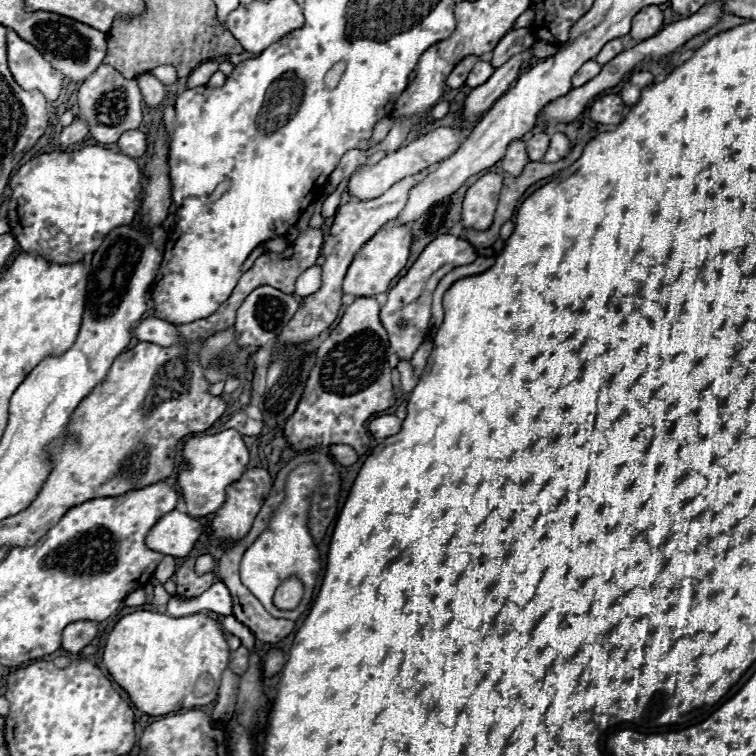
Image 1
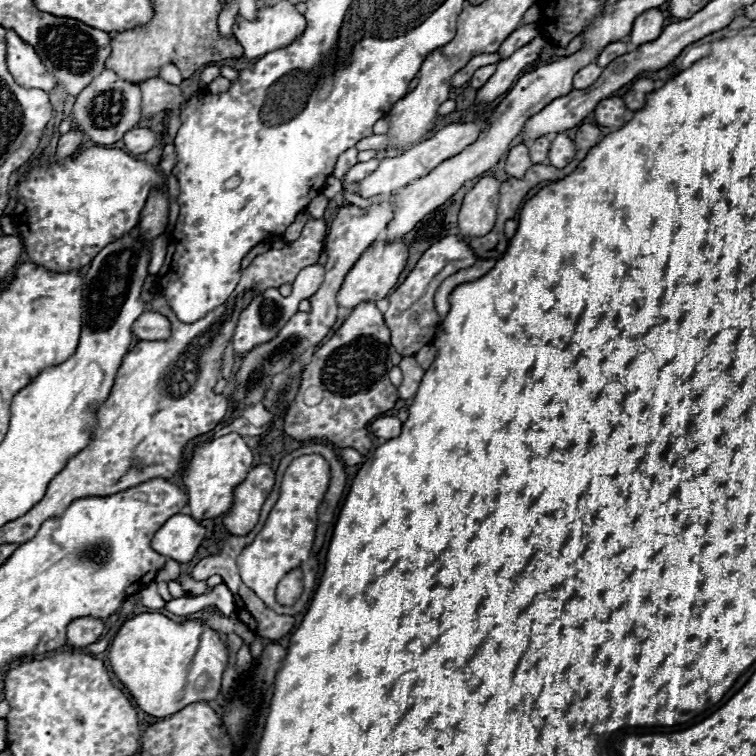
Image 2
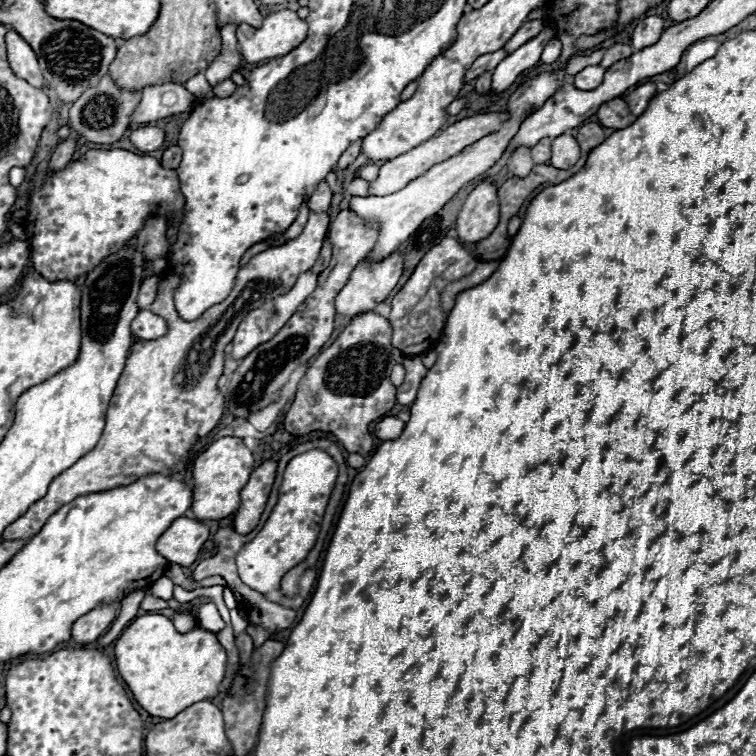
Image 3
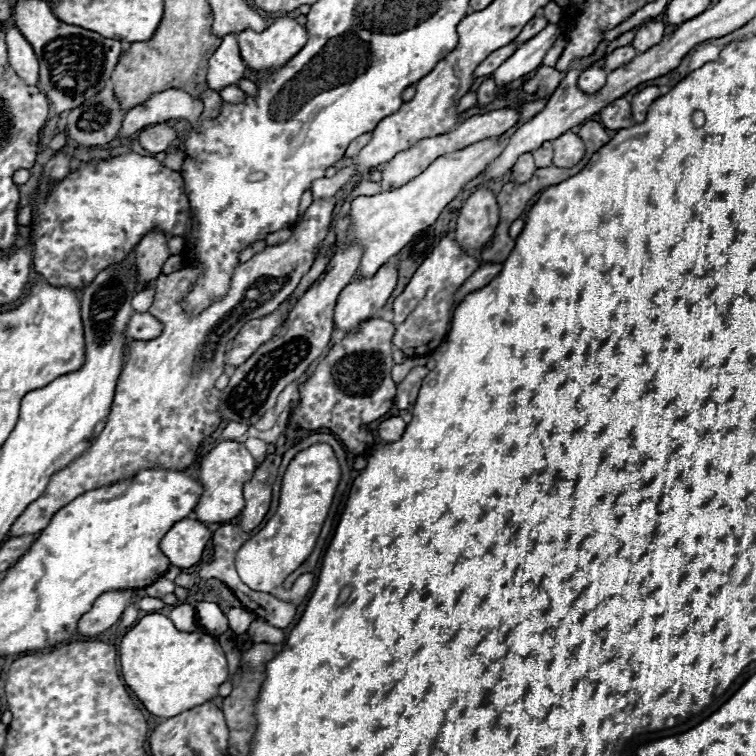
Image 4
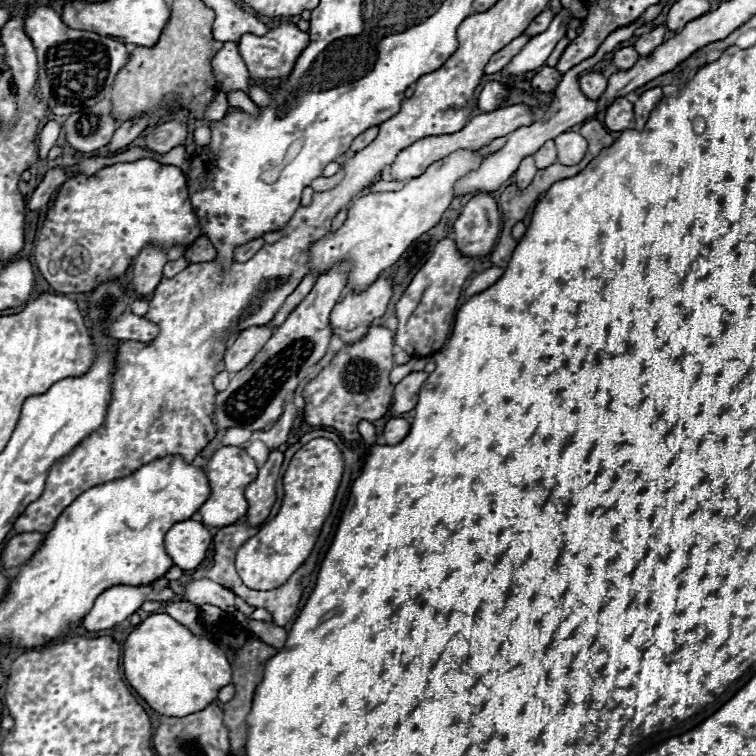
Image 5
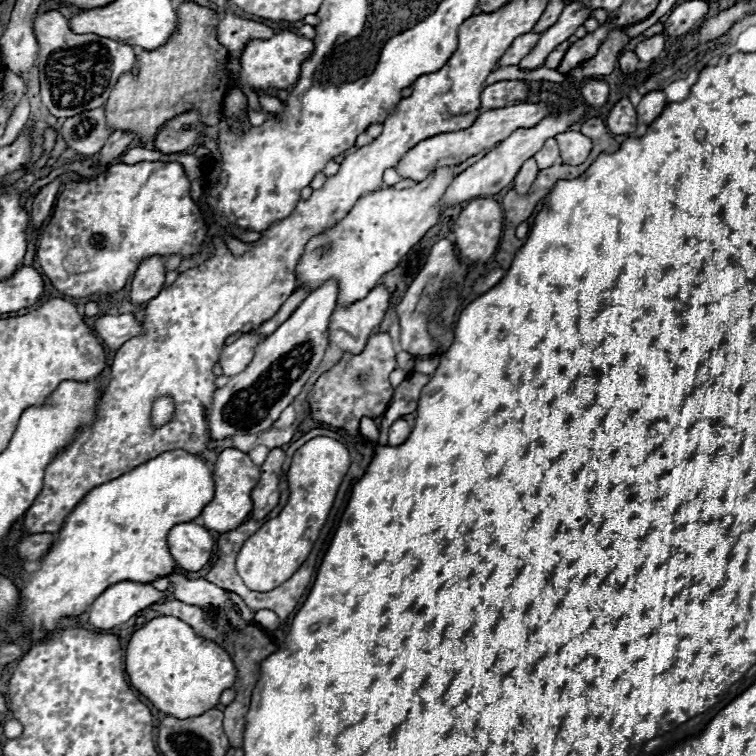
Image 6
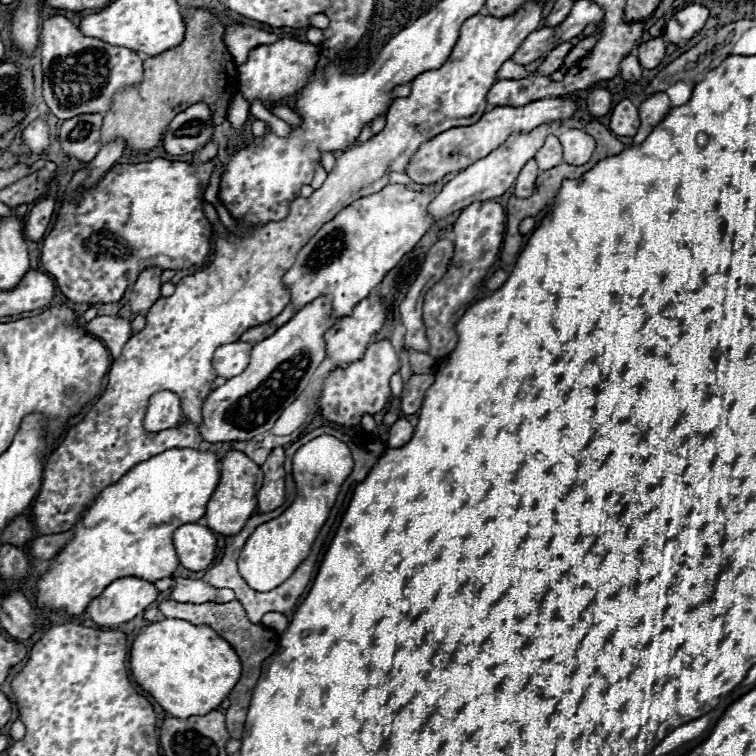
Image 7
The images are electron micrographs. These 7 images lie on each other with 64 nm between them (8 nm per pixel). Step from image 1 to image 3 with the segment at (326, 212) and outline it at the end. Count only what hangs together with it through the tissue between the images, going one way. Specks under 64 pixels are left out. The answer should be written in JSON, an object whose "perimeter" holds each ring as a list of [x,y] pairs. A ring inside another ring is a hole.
{"perimeter":[[[368,163],[360,167],[357,172],[355,172],[355,176],[366,181],[372,181],[376,179],[378,172],[379,166],[376,163]]]}

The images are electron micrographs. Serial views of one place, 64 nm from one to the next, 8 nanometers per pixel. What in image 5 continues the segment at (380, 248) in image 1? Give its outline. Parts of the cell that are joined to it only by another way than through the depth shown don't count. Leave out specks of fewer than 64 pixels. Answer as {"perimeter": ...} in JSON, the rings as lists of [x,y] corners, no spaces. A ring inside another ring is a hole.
{"perimeter":[[[384,274],[378,276],[364,292],[346,292],[344,298],[332,308],[330,322],[334,334],[344,342],[352,344],[364,336],[368,324],[386,312],[388,300],[392,296],[392,278]]]}

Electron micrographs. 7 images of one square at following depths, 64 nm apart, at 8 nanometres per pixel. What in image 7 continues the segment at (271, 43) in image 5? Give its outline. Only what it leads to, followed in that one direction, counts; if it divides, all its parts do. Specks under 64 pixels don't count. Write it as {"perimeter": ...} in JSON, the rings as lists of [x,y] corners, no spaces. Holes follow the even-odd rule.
{"perimeter":[[[280,38],[272,44],[260,44],[250,50],[248,60],[238,66],[240,92],[252,102],[254,98],[262,100],[266,106],[280,102],[286,96],[294,96],[300,88],[304,88],[308,80],[308,72],[316,66],[318,46],[308,42],[298,42],[294,38]]]}

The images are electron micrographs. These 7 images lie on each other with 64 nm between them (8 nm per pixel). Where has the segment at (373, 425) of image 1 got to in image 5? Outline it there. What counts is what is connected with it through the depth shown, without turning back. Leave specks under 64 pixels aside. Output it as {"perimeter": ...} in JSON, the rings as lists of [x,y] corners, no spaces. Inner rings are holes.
{"perimeter":[[[392,418],[386,422],[382,436],[386,438],[386,444],[398,444],[408,434],[410,424],[404,418]]]}

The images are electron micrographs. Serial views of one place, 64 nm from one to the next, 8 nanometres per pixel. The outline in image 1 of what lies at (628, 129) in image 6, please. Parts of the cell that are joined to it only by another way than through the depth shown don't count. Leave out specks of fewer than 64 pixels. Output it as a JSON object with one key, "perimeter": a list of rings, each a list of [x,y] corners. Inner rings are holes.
{"perimeter":[[[604,94],[590,106],[590,118],[600,124],[620,124],[624,114],[626,108],[618,94]]]}

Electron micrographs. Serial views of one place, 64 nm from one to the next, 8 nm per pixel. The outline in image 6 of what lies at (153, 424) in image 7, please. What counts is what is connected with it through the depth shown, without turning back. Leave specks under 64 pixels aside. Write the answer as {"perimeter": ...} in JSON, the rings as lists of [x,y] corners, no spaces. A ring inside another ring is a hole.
{"perimeter":[[[158,398],[154,402],[154,408],[152,408],[152,424],[164,426],[172,418],[172,412],[174,412],[172,398]]]}

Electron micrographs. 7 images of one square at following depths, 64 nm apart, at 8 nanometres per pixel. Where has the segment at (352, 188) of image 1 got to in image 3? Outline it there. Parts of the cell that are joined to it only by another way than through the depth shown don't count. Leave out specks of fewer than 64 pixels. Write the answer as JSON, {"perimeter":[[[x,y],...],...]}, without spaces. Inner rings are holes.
{"perimeter":[[[490,112],[490,114],[478,114],[472,118],[464,118],[456,124],[450,124],[448,128],[440,130],[436,136],[432,136],[430,140],[422,142],[420,146],[384,162],[380,166],[380,174],[376,180],[370,182],[370,192],[372,196],[386,196],[392,192],[398,192],[400,188],[404,188],[404,184],[408,184],[410,180],[414,180],[416,176],[422,176],[424,172],[428,172],[428,168],[432,168],[434,164],[438,164],[440,160],[448,160],[448,156],[456,156],[456,152],[462,152],[468,144],[474,144],[476,140],[480,140],[480,136],[486,136],[488,132],[494,132],[496,128],[500,128],[500,124],[504,122],[504,112]]]}

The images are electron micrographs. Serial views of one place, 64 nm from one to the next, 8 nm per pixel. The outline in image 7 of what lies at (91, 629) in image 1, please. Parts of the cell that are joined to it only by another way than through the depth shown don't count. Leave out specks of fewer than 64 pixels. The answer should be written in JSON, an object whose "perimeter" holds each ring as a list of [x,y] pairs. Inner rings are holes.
{"perimeter":[[[132,576],[120,578],[90,602],[88,614],[102,628],[116,628],[144,612],[156,598],[158,590],[152,582]]]}

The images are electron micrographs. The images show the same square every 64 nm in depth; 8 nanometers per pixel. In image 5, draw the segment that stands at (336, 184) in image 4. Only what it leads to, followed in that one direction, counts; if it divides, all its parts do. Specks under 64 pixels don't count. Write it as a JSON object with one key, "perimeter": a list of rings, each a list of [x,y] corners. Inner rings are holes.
{"perimeter":[[[336,174],[334,178],[316,178],[310,186],[314,188],[314,192],[326,192],[326,190],[330,190],[330,186],[334,186],[338,182],[340,182],[340,176]]]}

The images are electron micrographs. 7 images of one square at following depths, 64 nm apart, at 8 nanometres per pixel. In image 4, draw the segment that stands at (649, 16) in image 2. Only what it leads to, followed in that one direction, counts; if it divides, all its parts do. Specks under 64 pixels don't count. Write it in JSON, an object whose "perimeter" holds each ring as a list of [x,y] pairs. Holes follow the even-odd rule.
{"perimeter":[[[648,20],[638,28],[638,32],[636,32],[634,40],[632,40],[632,46],[638,52],[646,52],[648,48],[656,46],[662,40],[662,36],[664,36],[664,22]]]}

